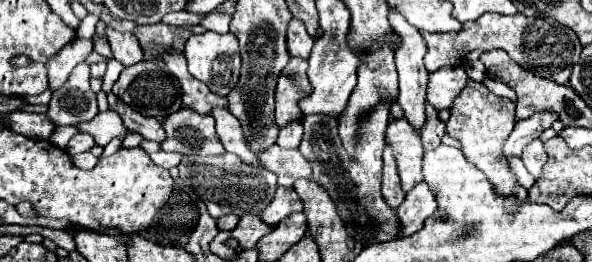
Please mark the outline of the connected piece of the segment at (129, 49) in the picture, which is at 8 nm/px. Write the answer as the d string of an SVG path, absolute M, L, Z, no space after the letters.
M107 28L107 40L111 44L113 58L119 60L125 68L133 66L145 58L145 54L141 52L141 46L137 44L137 38L131 32L121 34L113 28Z

